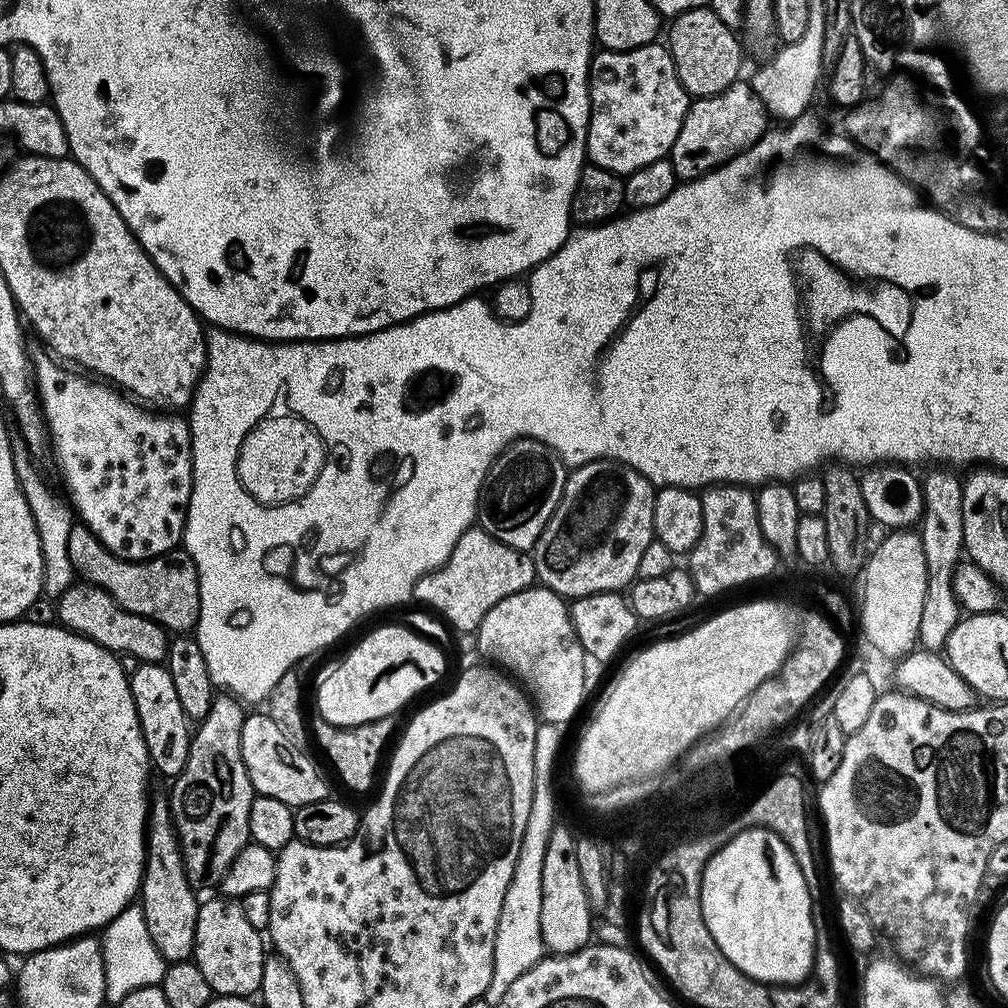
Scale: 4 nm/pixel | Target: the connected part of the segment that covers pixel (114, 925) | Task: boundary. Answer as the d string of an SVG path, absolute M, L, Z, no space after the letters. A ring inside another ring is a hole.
M130 906L122 910L118 918L114 918L102 929L102 947L104 949L104 998L112 1006L119 1006L126 994L134 994L134 990L157 987L164 979L166 962L154 946L154 938L150 938L150 930L146 926L143 907Z

